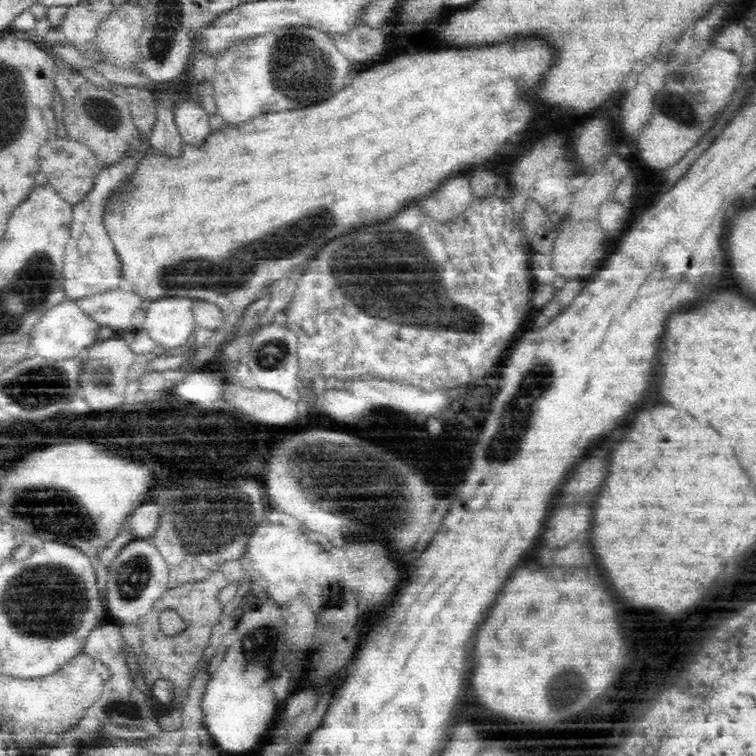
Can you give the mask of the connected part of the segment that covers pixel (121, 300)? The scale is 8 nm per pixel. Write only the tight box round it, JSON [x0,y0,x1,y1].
[76,286,145,337]

